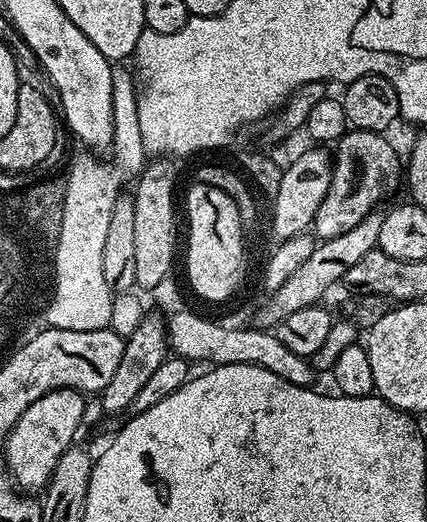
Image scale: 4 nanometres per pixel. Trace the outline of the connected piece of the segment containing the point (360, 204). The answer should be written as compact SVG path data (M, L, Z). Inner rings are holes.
M349 130L347 135L340 138L339 143L334 147L334 158L332 160L332 180L330 189L318 205L318 213L314 224L314 235L317 240L323 241L334 237L342 237L342 233L349 233L372 211L377 210L380 202L402 183L402 163L400 167L400 155L392 148L392 143L388 140L387 134L378 131L358 131Z

